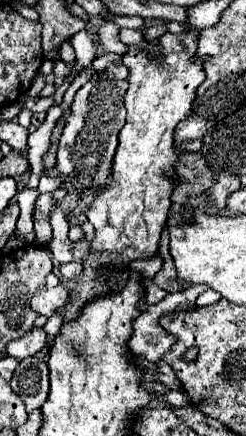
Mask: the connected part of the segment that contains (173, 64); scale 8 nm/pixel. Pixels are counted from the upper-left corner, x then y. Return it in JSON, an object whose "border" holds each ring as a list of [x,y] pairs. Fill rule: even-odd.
{"border":[[[186,32],[164,34],[158,46],[146,46],[146,52],[154,54],[154,60],[150,60],[146,52],[136,46],[130,46],[122,58],[122,64],[130,70],[130,88],[124,98],[128,116],[124,128],[120,130],[120,144],[114,154],[110,184],[88,210],[88,220],[96,228],[96,238],[90,244],[90,254],[82,260],[82,274],[76,278],[76,284],[60,284],[68,292],[68,302],[56,310],[64,322],[76,320],[88,302],[120,292],[130,278],[130,262],[150,260],[158,250],[160,234],[172,204],[172,180],[168,180],[164,174],[174,172],[174,162],[178,158],[172,134],[176,124],[190,114],[196,88],[204,80],[204,60],[192,62],[196,54],[196,38],[198,32],[188,32],[188,36]],[[102,254],[118,254],[118,258],[114,260]]]}

